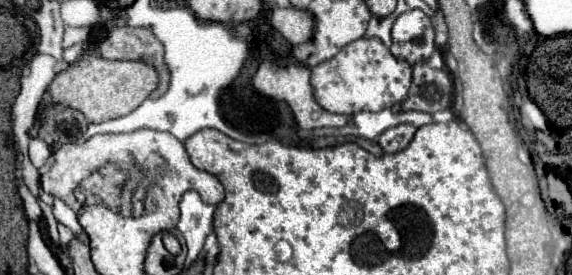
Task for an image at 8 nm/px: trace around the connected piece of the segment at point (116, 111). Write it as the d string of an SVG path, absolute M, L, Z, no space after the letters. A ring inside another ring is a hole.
M82 55L76 63L72 63L68 69L60 71L54 77L54 81L50 83L50 87L46 91L46 103L48 105L62 103L66 107L72 107L72 109L78 109L80 113L84 113L88 123L102 123L102 121L116 119L116 117L122 117L122 115L128 115L130 111L134 111L156 89L156 85L158 85L158 73L142 61L108 61L98 55Z

